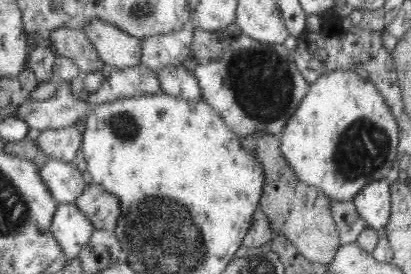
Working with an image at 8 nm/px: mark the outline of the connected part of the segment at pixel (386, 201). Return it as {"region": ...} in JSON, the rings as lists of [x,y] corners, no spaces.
{"region":[[[388,179],[375,180],[367,184],[354,196],[356,210],[368,227],[377,231],[388,224],[391,212],[390,182]]]}

